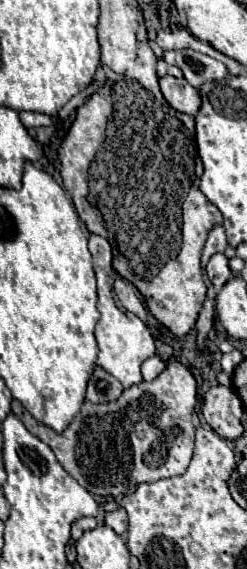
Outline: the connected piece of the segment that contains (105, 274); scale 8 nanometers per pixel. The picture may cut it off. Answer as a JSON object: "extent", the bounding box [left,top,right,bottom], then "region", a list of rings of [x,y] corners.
{"extent":[88,234,156,388],"region":[[[90,234],[88,250],[92,254],[94,272],[96,272],[96,280],[98,280],[98,312],[100,312],[100,320],[96,324],[96,342],[98,342],[96,364],[102,366],[106,372],[110,372],[114,378],[118,378],[124,388],[130,388],[130,386],[142,382],[140,364],[146,358],[150,358],[150,356],[156,354],[154,338],[150,336],[146,324],[138,316],[120,310],[116,306],[116,302],[114,302],[112,284],[114,284],[116,272],[112,270],[112,250],[110,250],[108,240],[102,238],[102,236]]]}

